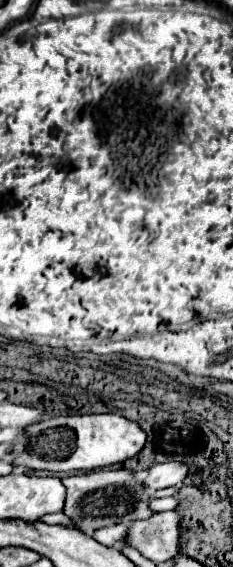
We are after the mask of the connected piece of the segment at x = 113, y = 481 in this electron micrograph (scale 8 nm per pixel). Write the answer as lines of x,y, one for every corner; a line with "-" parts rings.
102,469
102,471
90,471
90,473
78,473
62,479
62,485
66,487
66,501
64,501
64,515
72,519
74,527
78,531
90,533
106,525
116,523
130,523
136,519
146,519
152,515
148,509
150,497
146,495
142,483
134,477
128,469

